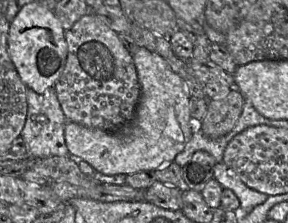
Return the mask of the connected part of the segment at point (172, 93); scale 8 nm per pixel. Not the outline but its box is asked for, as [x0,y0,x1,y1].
[65,47,193,175]

